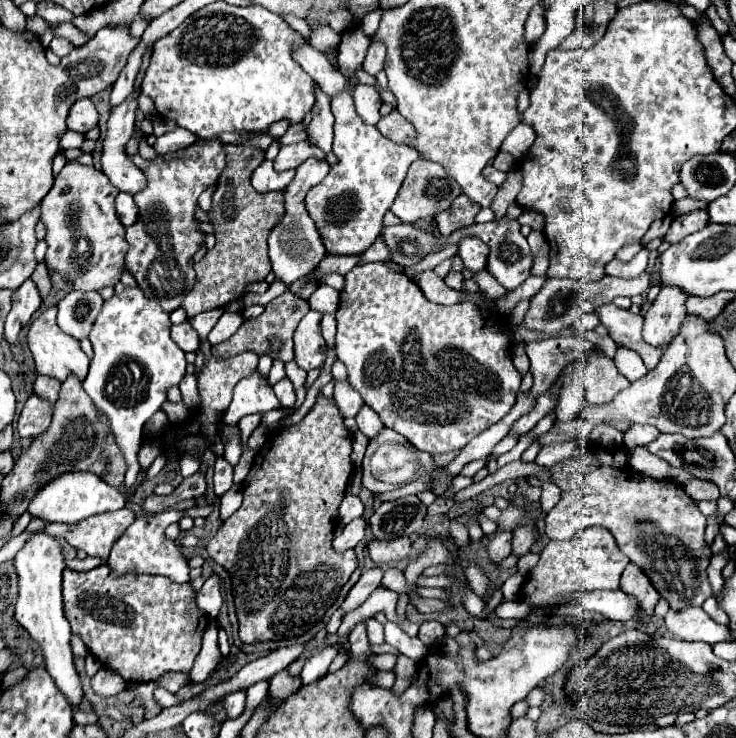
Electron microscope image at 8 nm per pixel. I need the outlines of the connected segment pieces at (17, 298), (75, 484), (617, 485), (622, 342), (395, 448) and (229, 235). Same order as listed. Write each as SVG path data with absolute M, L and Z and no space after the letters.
M29 279L25 281L13 295L13 309L7 317L5 323L5 339L11 347L13 359L15 361L23 361L23 349L21 349L21 341L19 341L19 331L29 323L31 315L41 307L41 297L39 291L35 287L35 283Z
M65 473L63 477L57 477L49 485L45 485L45 489L41 489L37 493L37 497L33 497L27 511L31 513L33 519L43 519L49 525L49 523L57 523L57 521L77 523L89 515L117 511L123 505L125 505L125 497L121 495L121 491L105 485L105 481L101 481L97 475L93 475L93 473Z
M583 443L581 453L573 459L561 461L553 467L547 467L553 483L543 483L537 477L529 479L529 485L541 487L541 507L547 513L545 517L545 533L551 539L571 539L577 531L597 525L611 531L619 549L643 569L659 595L669 603L671 609L681 609L691 605L691 601L705 601L711 597L711 583L707 579L707 567L711 559L711 547L705 541L707 519L697 509L697 503L683 491L679 483L673 481L657 481L645 475L639 475L629 465L629 453L623 445L601 447L593 443Z
M605 303L605 305L597 307L593 313L599 317L599 323L607 327L609 337L619 347L639 353L639 357L643 359L643 363L649 369L653 369L657 365L663 349L653 349L651 345L645 345L645 341L641 337L641 327L643 327L641 315L633 315L631 311L619 309L613 303Z
M384 427L375 439L369 441L365 459L363 459L363 487L367 487L373 493L393 491L397 487L403 487L403 485L419 479L419 475L435 475L435 479L429 483L431 493L435 493L435 497L443 497L453 481L453 475L447 475L443 471L443 467L435 465L431 453L415 449L413 445L409 445L409 441L405 437L401 437L392 429Z
M225 145L227 167L221 173L221 181L213 193L213 211L209 213L215 225L215 247L195 263L197 281L193 291L183 299L183 309L187 317L195 317L203 311L225 307L245 293L247 283L261 281L271 271L271 261L267 255L267 237L275 225L281 223L285 215L283 193L257 193L251 185L251 173L259 163L265 161L265 151L249 149L241 145Z

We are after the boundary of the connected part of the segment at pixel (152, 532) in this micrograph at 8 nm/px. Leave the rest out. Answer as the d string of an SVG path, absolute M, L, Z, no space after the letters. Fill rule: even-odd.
M169 509L157 515L141 515L139 519L135 519L135 523L119 537L117 545L113 545L111 555L109 555L109 565L111 569L121 575L127 571L135 571L135 573L149 573L149 575L165 575L171 581L187 581L189 579L189 567L187 567L187 559L183 557L179 545L171 539L165 539L163 531L167 525L177 523L185 513L183 511Z

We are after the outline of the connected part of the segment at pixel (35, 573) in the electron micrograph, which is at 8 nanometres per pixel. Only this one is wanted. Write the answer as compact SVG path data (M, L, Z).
M39 531L25 541L25 545L17 551L13 563L19 575L19 599L15 605L15 619L41 645L49 675L53 677L61 693L67 697L67 701L71 701L71 707L77 711L83 699L83 691L81 691L79 675L73 665L73 653L69 647L71 627L63 615L61 573L65 569L65 557L63 557L61 543L55 537L49 537L45 531Z

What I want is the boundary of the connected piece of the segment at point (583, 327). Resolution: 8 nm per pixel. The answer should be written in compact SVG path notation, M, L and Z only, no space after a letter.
M591 313L583 315L583 317L573 325L573 329L579 331L579 333L583 333L583 331L593 331L595 327L597 327L597 317L593 317Z

